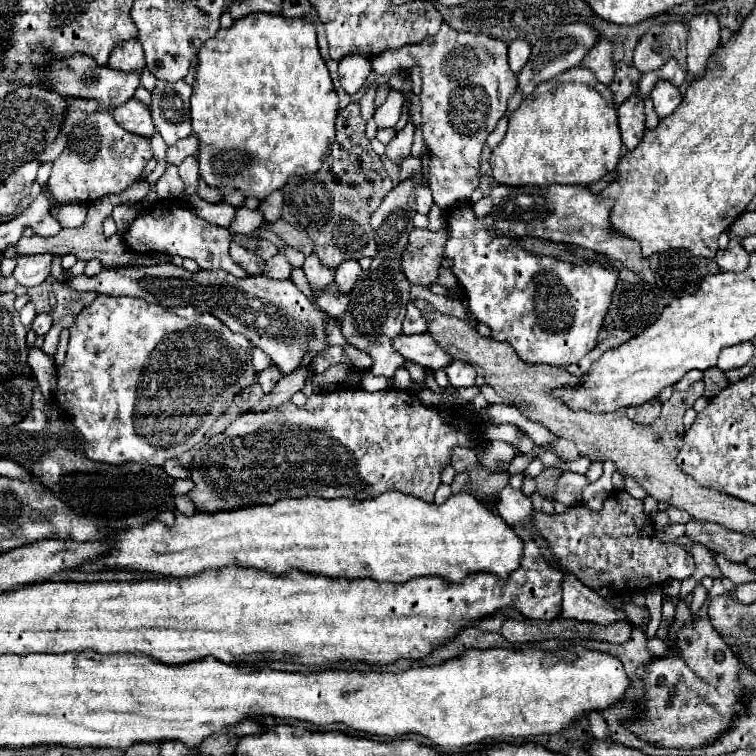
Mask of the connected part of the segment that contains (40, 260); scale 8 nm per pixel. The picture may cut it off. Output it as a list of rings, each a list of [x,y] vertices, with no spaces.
[[[50,254],[40,256],[20,256],[14,270],[14,278],[22,286],[38,286],[50,276]]]

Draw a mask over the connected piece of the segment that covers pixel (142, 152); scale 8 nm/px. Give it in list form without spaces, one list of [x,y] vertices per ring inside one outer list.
[[[96,112],[68,134],[68,146],[54,160],[46,186],[58,202],[94,202],[106,194],[122,192],[136,182],[150,158],[152,148],[148,138],[126,132],[116,124],[110,112]]]

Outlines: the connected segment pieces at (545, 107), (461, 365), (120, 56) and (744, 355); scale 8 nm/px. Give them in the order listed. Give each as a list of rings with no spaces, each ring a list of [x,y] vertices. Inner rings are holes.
[[[582,66],[570,68],[556,78],[536,86],[534,94],[524,98],[520,108],[508,120],[508,130],[504,140],[492,150],[490,166],[492,176],[498,184],[508,186],[552,186],[552,184],[572,184],[590,186],[602,176],[612,172],[620,160],[620,130],[616,118],[616,106],[612,102],[610,90],[594,80],[594,74]]]
[[[452,360],[452,362],[446,366],[446,374],[448,374],[448,378],[450,378],[450,386],[454,386],[454,388],[474,386],[476,370],[474,370],[474,366],[468,366],[468,362]]]
[[[132,38],[132,40],[118,44],[112,50],[108,64],[112,68],[124,70],[124,72],[140,72],[144,68],[144,52],[142,52],[140,42],[136,38]]]
[[[742,342],[742,344],[736,344],[736,346],[728,346],[720,352],[720,358],[718,358],[718,368],[720,370],[730,370],[730,368],[740,368],[744,366],[746,362],[750,362],[750,358],[754,356],[754,344],[752,342]]]

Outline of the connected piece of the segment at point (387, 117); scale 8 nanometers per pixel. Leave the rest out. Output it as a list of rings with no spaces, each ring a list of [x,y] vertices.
[[[390,90],[386,102],[374,114],[378,128],[396,126],[396,122],[400,120],[400,114],[402,114],[402,104],[404,104],[404,94],[398,90]]]

